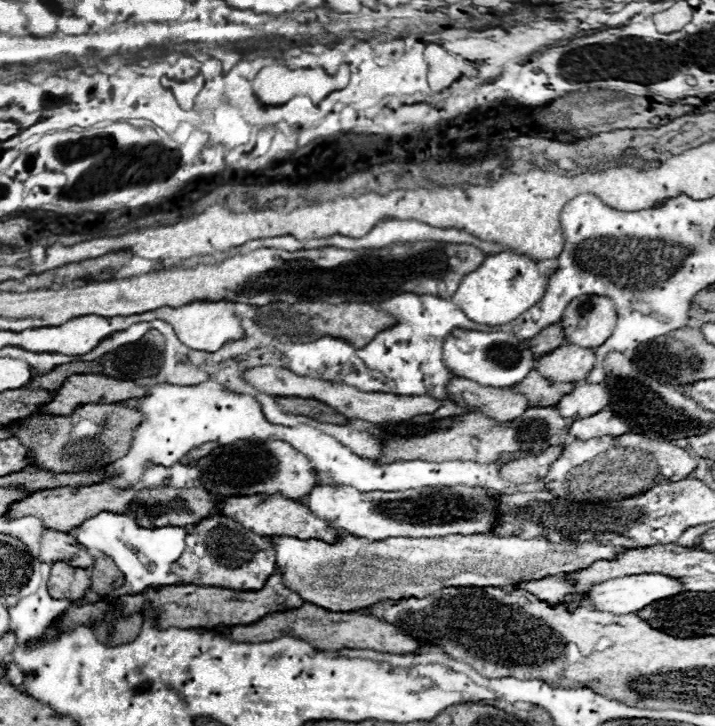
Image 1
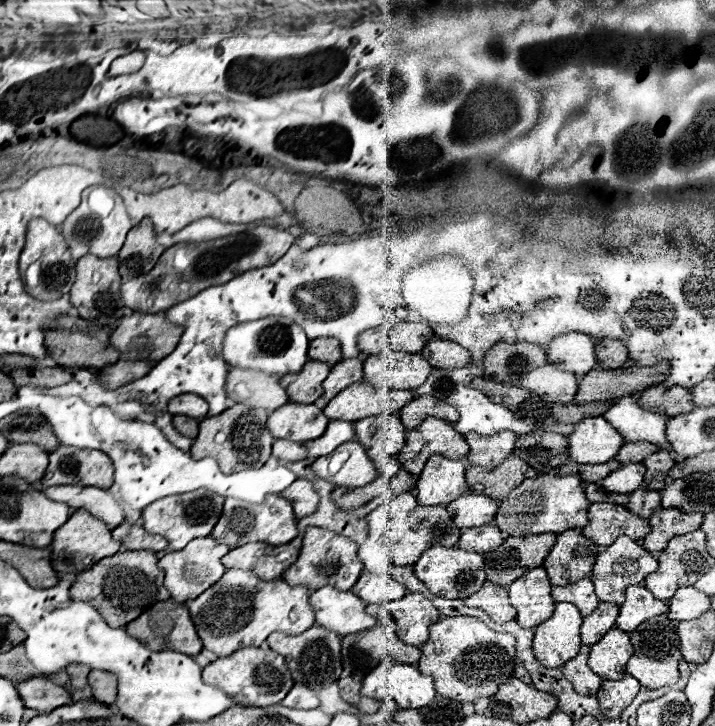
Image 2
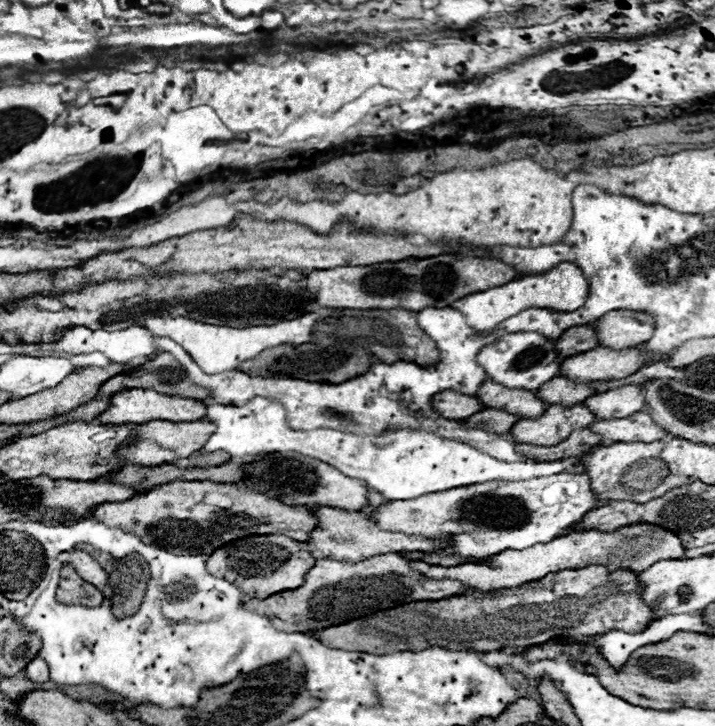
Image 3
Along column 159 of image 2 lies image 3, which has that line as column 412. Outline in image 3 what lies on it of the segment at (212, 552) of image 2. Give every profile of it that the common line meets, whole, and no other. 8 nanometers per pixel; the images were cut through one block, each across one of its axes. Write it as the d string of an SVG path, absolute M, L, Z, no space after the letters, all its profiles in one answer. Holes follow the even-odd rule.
M634 524L622 526L620 530L600 532L570 532L566 538L556 538L554 542L546 542L546 546L530 546L530 550L504 550L496 554L486 564L462 564L456 568L442 568L442 566L424 566L424 562L412 562L422 574L430 578L452 578L458 582L466 582L472 590L500 590L500 588L514 588L524 582L540 580L546 574L562 572L562 570L578 570L588 566L606 566L610 572L618 568L628 568L634 572L642 572L660 560L676 560L684 558L686 548L682 540L672 534L670 530L662 530L656 524Z

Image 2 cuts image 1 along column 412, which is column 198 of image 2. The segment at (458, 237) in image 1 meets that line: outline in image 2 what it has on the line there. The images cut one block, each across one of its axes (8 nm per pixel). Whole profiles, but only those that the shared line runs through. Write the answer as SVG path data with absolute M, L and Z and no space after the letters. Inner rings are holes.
M200 218L192 224L188 224L184 230L180 230L178 234L172 236L158 236L158 242L166 248L170 248L172 244L178 242L206 242L206 240L216 240L216 238L224 238L224 236L232 236L238 232L248 230L250 226L242 226L242 224L226 224L220 222L216 218Z

